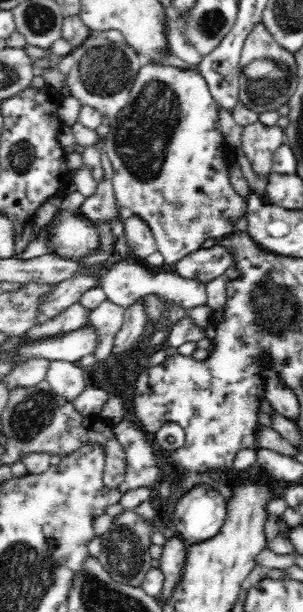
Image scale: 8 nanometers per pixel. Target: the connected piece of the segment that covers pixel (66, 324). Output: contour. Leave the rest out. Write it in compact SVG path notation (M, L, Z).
M75 302L62 314L54 316L52 320L38 324L38 326L32 326L24 336L27 340L40 340L40 338L44 340L44 338L50 338L50 336L58 336L57 334L61 332L76 330L89 323L91 311L86 303Z

